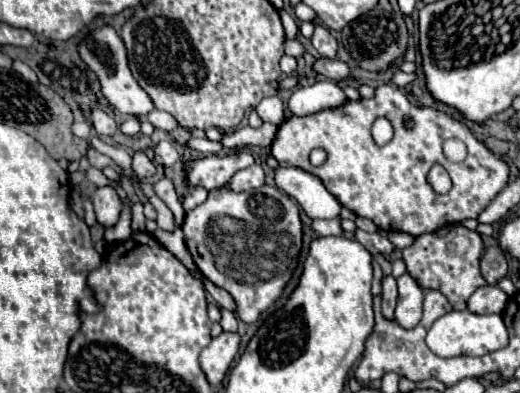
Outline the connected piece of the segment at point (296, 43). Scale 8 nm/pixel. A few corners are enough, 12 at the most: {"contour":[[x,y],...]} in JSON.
{"contour":[[298,38],[286,40],[284,51],[298,58],[306,52]]}

